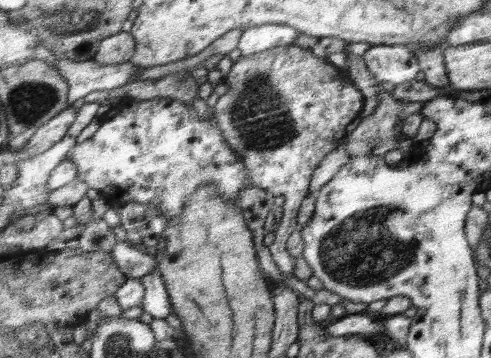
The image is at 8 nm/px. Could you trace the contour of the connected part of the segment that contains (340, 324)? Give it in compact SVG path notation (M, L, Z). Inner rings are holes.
M363 311L355 314L346 314L324 328L325 334L332 337L342 337L342 335L374 335L383 333L385 325L379 320L372 320Z

